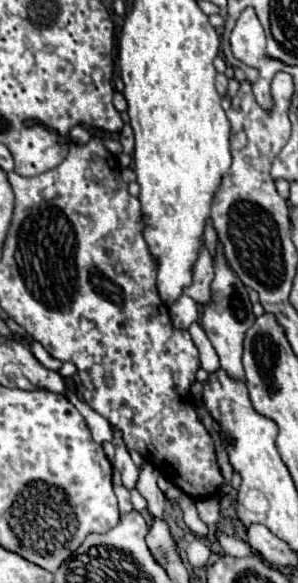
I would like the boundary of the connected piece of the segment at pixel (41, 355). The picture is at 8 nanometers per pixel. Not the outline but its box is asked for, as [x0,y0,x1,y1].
[30,343,62,371]

